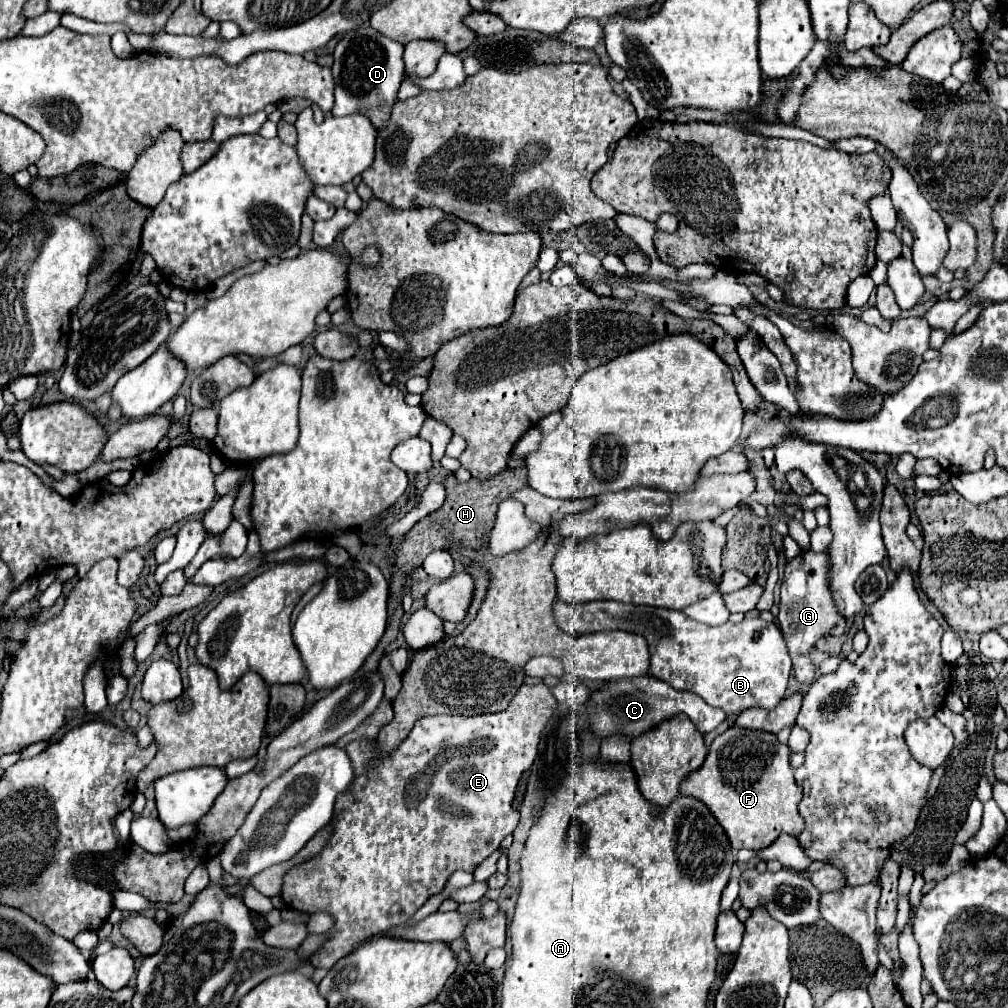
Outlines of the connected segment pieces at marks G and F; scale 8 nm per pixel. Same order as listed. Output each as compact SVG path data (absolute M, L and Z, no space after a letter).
M812 550L802 552L800 556L786 562L784 580L782 580L782 598L780 598L780 628L784 632L790 656L792 656L792 672L800 684L814 682L816 664L810 658L810 650L816 646L820 636L832 634L838 636L846 628L846 620L834 612L834 604L830 604L830 578L826 576L826 556L816 554Z
M736 726L728 728L712 742L702 768L682 782L680 794L692 796L710 808L734 850L762 850L780 834L798 836L802 832L802 818L796 808L802 790L794 784L790 754L790 748L778 744L776 736L746 732Z

